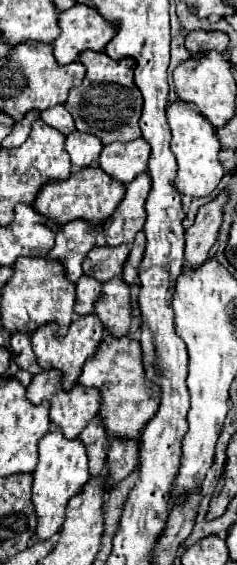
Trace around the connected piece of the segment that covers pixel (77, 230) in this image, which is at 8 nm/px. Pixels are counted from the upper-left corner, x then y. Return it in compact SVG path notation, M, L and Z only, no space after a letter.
M73 220L57 230L55 246L49 252L49 258L57 258L65 264L67 278L77 282L83 274L83 258L93 248L97 236L103 232L103 224L91 224L87 220Z

